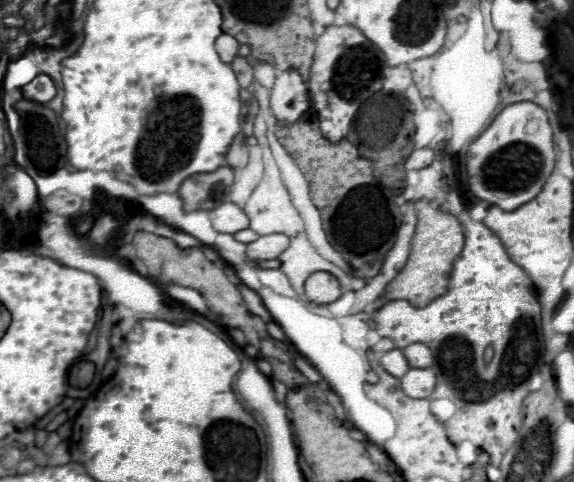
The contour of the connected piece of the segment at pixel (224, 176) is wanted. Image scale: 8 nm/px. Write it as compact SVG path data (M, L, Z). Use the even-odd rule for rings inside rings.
M222 166L210 174L194 174L186 178L178 190L184 200L184 210L210 210L226 200L226 192L232 186L234 172L230 166Z

